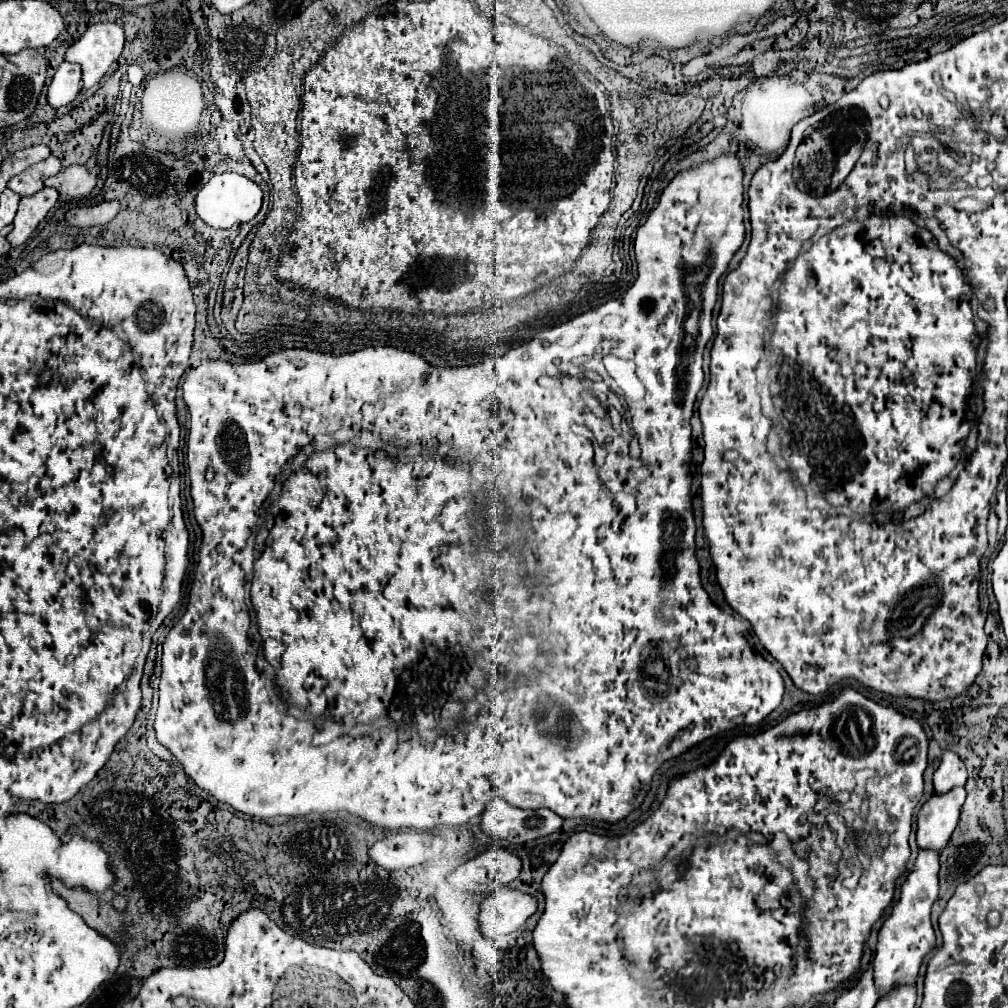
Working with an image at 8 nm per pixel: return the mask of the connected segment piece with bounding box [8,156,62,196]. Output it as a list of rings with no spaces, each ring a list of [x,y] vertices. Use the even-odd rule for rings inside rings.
[[[48,156],[46,160],[26,168],[24,172],[20,172],[18,176],[14,176],[10,182],[8,182],[8,188],[14,190],[18,196],[30,196],[30,194],[36,194],[38,190],[44,188],[44,180],[54,176],[56,172],[60,172],[62,164],[56,156]]]

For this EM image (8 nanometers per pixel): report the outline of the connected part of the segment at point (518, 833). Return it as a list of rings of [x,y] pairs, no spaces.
[[[492,800],[482,812],[480,828],[494,836],[508,840],[512,844],[524,844],[556,832],[562,826],[562,818],[548,808],[522,810],[506,804],[504,800]]]

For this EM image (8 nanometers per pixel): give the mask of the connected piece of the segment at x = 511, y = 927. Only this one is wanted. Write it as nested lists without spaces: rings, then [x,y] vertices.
[[[502,888],[480,904],[478,926],[484,936],[498,940],[516,932],[536,912],[536,898],[520,890]]]

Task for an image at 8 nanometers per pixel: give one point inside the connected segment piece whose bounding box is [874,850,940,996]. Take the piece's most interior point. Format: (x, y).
(907, 936)

